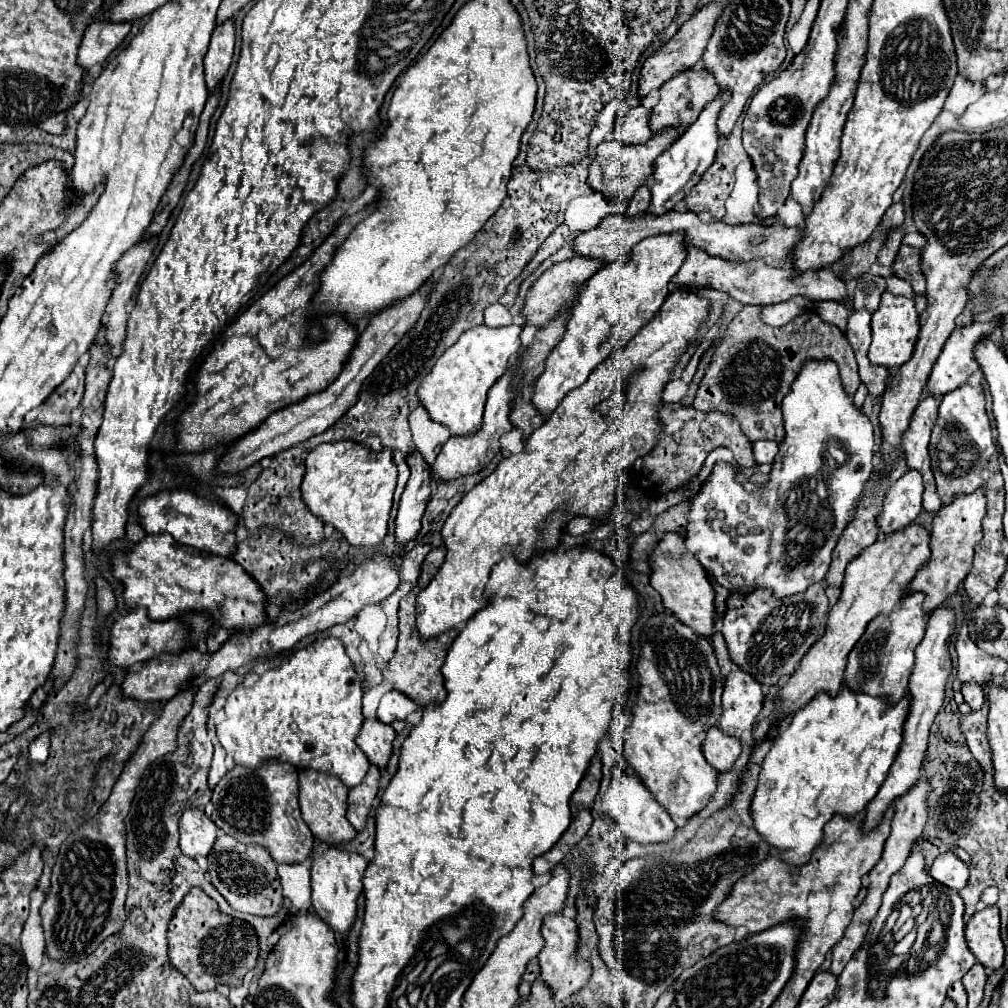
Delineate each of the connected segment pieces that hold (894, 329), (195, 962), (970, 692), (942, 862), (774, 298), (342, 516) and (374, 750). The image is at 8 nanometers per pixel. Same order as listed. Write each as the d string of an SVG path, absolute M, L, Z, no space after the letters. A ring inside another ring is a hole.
M884 291L878 309L872 313L872 345L870 345L870 361L874 365L882 365L888 371L896 371L902 363L906 363L912 355L912 347L916 343L916 335L920 331L918 313L914 309L914 301L904 295L894 295Z
M196 887L178 905L168 925L170 963L190 979L196 991L212 991L216 985L240 987L244 975L256 967L258 953L260 943L252 925L220 913L218 903Z
M964 683L962 685L962 695L964 695L964 701L974 709L982 709L984 703L986 703L986 697L982 693L982 687L978 683Z
M942 853L942 855L938 855L936 861L932 863L930 875L932 875L938 883L942 883L942 885L946 885L946 887L950 887L950 889L954 889L954 891L960 891L960 889L964 889L966 883L968 883L970 867L968 867L962 859L958 859L956 855L952 855L952 853Z
M688 247L688 257L686 257L684 265L680 267L680 271L676 273L676 285L698 287L702 283L706 287L726 291L730 297L738 299L744 305L746 303L772 305L772 303L788 301L790 297L796 297L796 295L804 295L804 297L810 297L810 299L816 299L816 301L822 301L822 299L842 301L846 297L844 283L830 269L796 273L792 269L768 267L760 259L756 259L752 263L732 263L732 261L724 261L720 257L708 257L704 251L700 251L696 247Z
M324 443L306 457L306 473L300 487L304 491L302 501L314 517L340 531L352 547L380 547L388 535L396 477L396 465L388 449L372 453L360 443Z
M364 719L356 743L366 753L372 765L376 765L378 769L386 769L388 759L392 755L394 739L396 739L396 731L390 725L384 725L378 719Z

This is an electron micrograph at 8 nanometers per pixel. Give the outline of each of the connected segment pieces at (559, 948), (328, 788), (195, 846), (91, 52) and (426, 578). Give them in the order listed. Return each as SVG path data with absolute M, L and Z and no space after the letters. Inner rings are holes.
M550 915L548 919L544 919L542 935L546 939L546 947L538 955L540 977L552 989L552 999L558 1003L588 985L590 975L592 975L592 965L578 955L580 937L578 937L578 923L576 921L564 917L564 915Z
M312 769L300 771L300 811L302 819L310 827L316 841L326 845L340 845L348 843L356 837L354 827L346 819L346 799L348 799L348 787L340 783L340 779L332 775L324 775Z
M186 809L180 819L180 851L190 857L208 857L216 841L216 825L200 809Z
M102 19L92 23L86 29L84 39L80 43L78 63L84 69L90 69L92 65L106 61L106 57L124 41L128 31L130 31L130 21L114 23L114 21Z
M438 547L438 549L432 549L424 563L422 563L422 573L420 573L420 579L418 579L418 585L414 587L414 591L410 595L406 595L402 601L400 601L400 611L398 611L398 617L400 617L400 623L398 623L398 647L396 647L396 653L394 657L388 661L388 667L382 671L384 673L384 679L392 681L394 683L394 689L396 691L402 691L406 697L410 697L418 707L428 707L428 705L440 705L444 703L446 699L446 689L444 689L444 679L442 679L442 673L440 673L440 667L444 665L444 657L446 657L446 651L450 647L450 643L454 641L456 637L456 631L452 631L452 635L440 635L440 639L432 639L432 643L420 643L420 635L416 635L416 613L414 613L414 603L416 603L416 595L430 583L430 579L436 575L436 571L440 569L442 561L444 561L444 547Z

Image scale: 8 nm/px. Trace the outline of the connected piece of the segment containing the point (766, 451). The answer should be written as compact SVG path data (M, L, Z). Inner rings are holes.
M756 441L752 445L752 449L754 449L754 461L758 465L772 463L776 457L776 451L778 451L778 443L776 441Z

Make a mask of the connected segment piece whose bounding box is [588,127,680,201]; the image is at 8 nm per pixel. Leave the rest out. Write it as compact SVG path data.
M666 127L664 131L652 135L652 139L648 139L646 143L638 143L638 145L622 145L622 143L616 143L616 141L600 143L598 149L596 149L596 157L590 165L590 175L588 175L590 187L604 193L604 195L608 193L606 197L612 199L612 201L618 201L624 195L632 197L632 193L638 187L642 187L648 181L648 177L652 175L656 157L662 151L666 151L678 137L680 137L680 131L676 127Z

